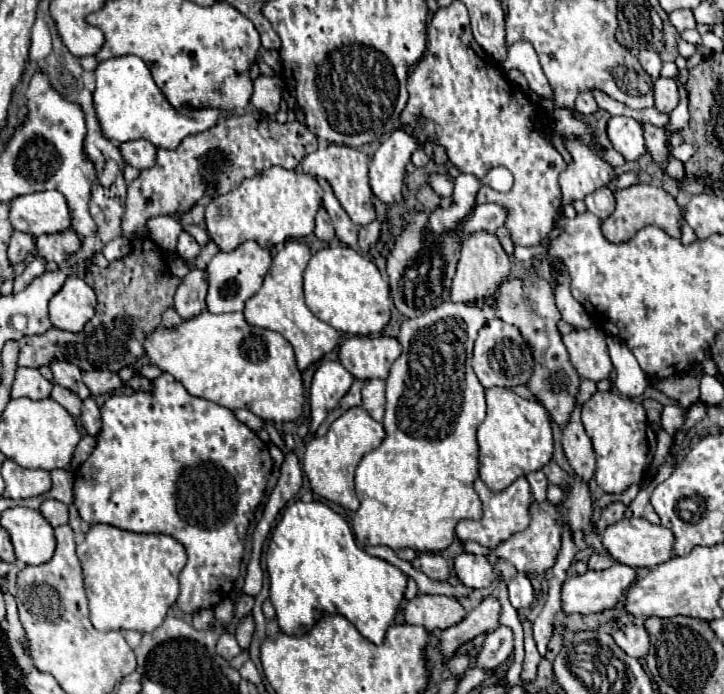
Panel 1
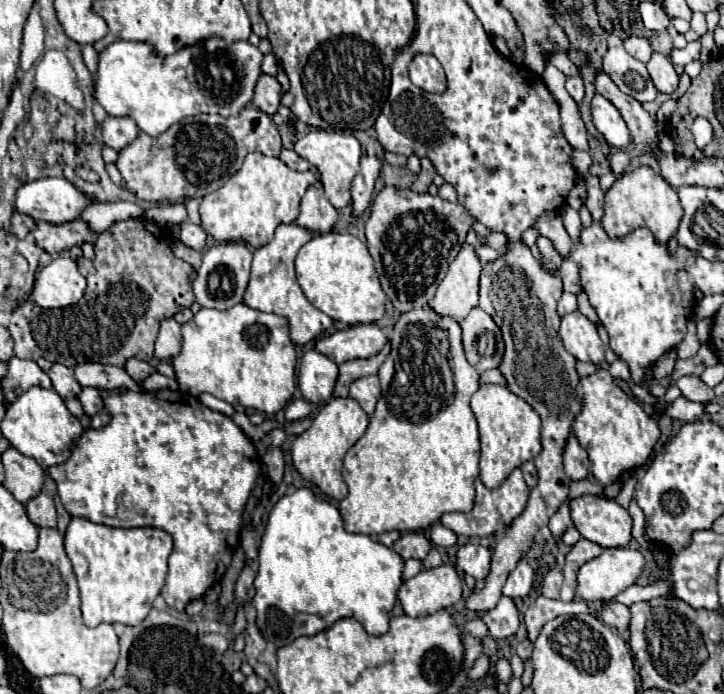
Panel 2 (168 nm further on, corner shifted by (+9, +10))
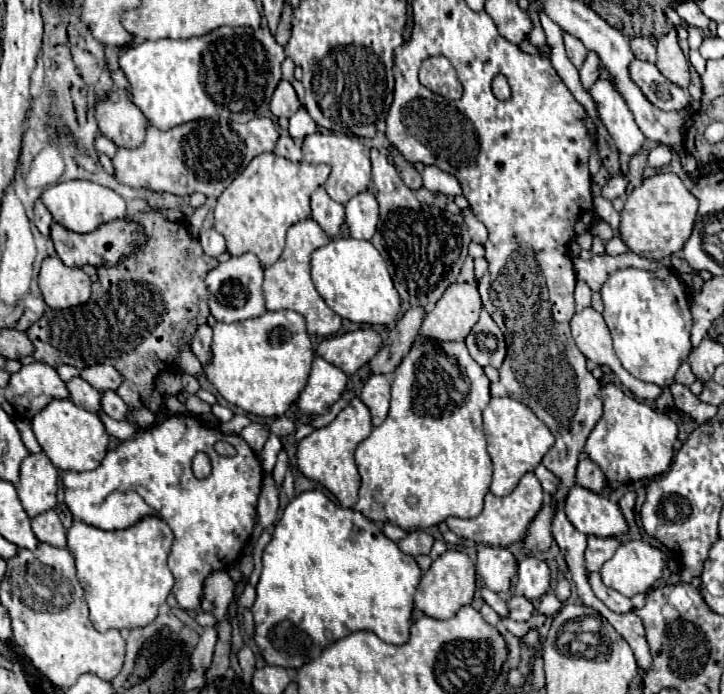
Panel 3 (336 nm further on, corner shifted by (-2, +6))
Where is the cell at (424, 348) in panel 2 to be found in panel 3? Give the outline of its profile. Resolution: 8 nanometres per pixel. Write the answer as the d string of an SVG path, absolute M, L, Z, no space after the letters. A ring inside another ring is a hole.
M433 337L415 341L395 369L387 419L375 427L355 451L361 487L359 501L353 509L377 525L391 521L405 531L411 531L411 527L415 527L415 531L429 529L447 517L477 517L483 511L483 497L489 491L493 475L481 421L481 413L491 399L489 385L491 381L483 373L483 367L471 361L463 341L435 341Z

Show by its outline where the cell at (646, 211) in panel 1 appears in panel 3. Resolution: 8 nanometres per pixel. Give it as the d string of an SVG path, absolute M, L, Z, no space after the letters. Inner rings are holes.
M657 173L643 179L643 183L627 195L625 207L621 211L619 235L633 253L645 259L661 261L683 249L687 237L693 231L695 215L697 199L687 191L683 181L675 173Z

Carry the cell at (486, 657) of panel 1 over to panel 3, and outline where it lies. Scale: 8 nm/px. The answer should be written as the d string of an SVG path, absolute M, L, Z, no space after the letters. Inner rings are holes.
M511 597L509 601L507 601L507 607L509 607L509 619L511 621L527 621L529 617L531 617L531 613L533 613L533 605L531 605L531 601L529 599L525 599L525 597Z

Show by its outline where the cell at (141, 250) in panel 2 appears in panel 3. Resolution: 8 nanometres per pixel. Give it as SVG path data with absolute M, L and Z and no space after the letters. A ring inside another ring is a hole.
M133 213L131 217L125 217L127 221L135 221L143 227L147 239L141 247L137 247L131 255L127 255L123 261L119 261L113 267L99 267L99 279L93 285L93 293L89 303L55 311L47 309L39 321L35 321L25 333L29 341L35 345L33 359L39 363L47 363L51 367L59 365L73 365L79 371L85 367L91 367L95 363L109 363L123 375L123 385L117 389L117 395L129 405L129 407L141 407L141 397L147 397L151 389L155 387L157 373L165 371L165 359L167 369L175 369L173 355L179 347L179 343L189 343L193 331L197 325L205 323L209 317L207 307L207 287L205 287L205 275L217 265L213 257L207 257L199 245L199 241L191 239L187 233L185 223L171 223L163 219L159 213Z

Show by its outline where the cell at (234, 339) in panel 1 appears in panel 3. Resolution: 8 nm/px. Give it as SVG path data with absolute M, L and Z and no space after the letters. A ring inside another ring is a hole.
M267 311L261 317L245 319L237 323L215 323L211 359L203 363L201 375L217 389L217 393L231 405L259 415L259 417L283 417L291 403L307 385L307 377L313 361L313 345L305 331L305 319L295 311Z

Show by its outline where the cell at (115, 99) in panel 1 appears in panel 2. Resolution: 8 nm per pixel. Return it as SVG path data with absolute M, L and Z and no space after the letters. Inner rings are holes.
M222 37L202 39L186 45L172 55L160 57L150 43L114 41L100 53L94 97L114 117L132 117L140 131L156 137L172 123L194 117L196 113L220 113L224 117L238 115L254 97L254 87L260 77L262 53L250 41L226 43ZM224 83L228 93L214 93L200 85Z

